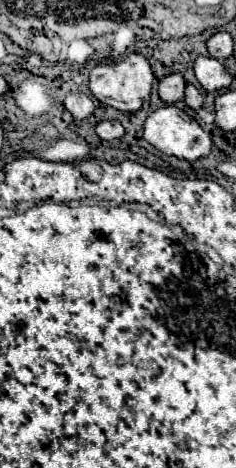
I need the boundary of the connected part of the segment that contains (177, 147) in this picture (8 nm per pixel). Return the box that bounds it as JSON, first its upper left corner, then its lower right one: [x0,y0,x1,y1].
[144,105,212,163]

